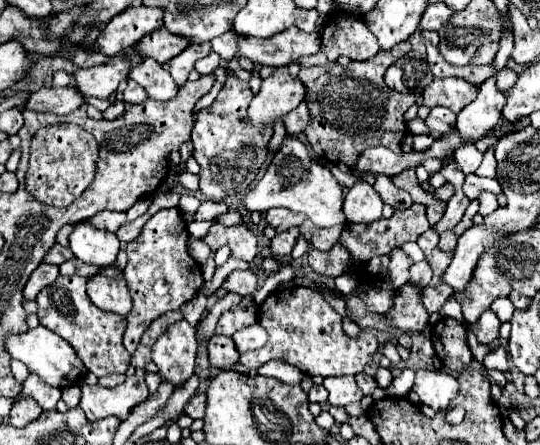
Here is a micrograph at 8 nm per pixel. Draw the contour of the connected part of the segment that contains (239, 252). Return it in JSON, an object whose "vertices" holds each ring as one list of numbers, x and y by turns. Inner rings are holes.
{"vertices":[[215,222,203,240,211,250,217,250,219,246,227,244,231,248,231,256,247,262,251,262,257,256,257,236,251,232,247,224,221,226]]}

